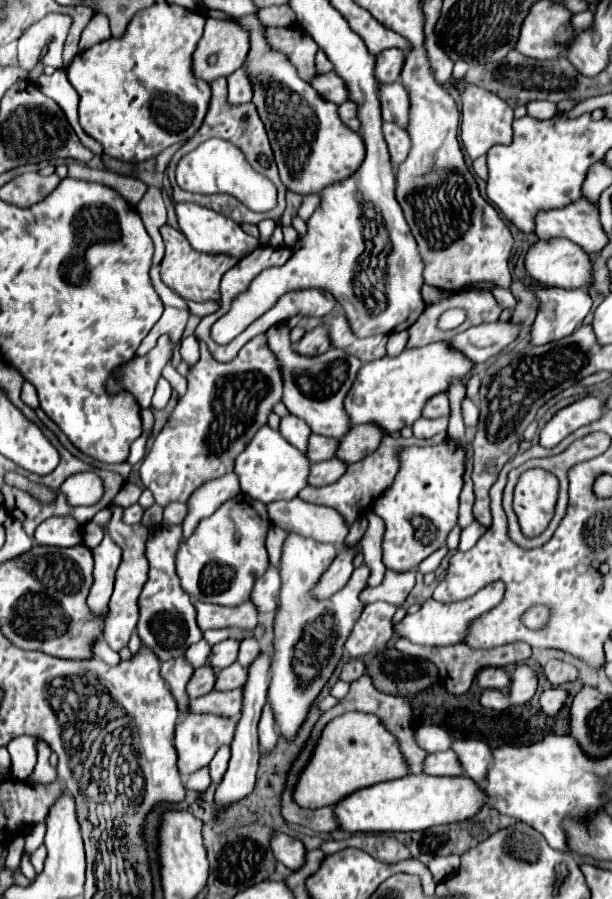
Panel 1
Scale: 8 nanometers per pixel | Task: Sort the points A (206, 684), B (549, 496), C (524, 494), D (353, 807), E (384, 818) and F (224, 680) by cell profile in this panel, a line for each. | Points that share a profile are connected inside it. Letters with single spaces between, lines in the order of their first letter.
A
B C
D E
F

